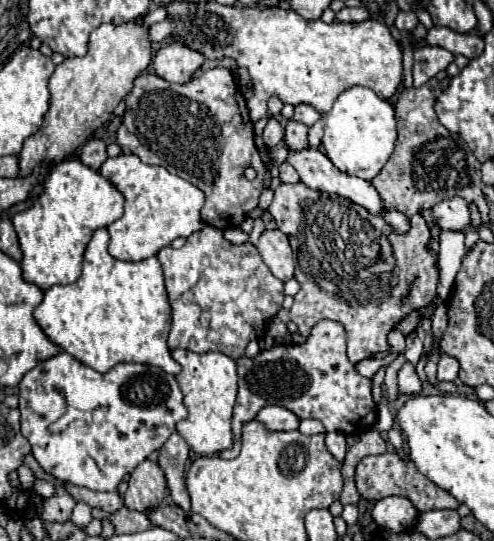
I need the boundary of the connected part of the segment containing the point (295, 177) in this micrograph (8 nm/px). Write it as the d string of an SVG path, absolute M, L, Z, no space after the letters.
M283 162L283 164L279 166L279 178L281 178L281 182L287 182L287 184L299 182L299 174L297 174L295 168L289 166L287 162Z

